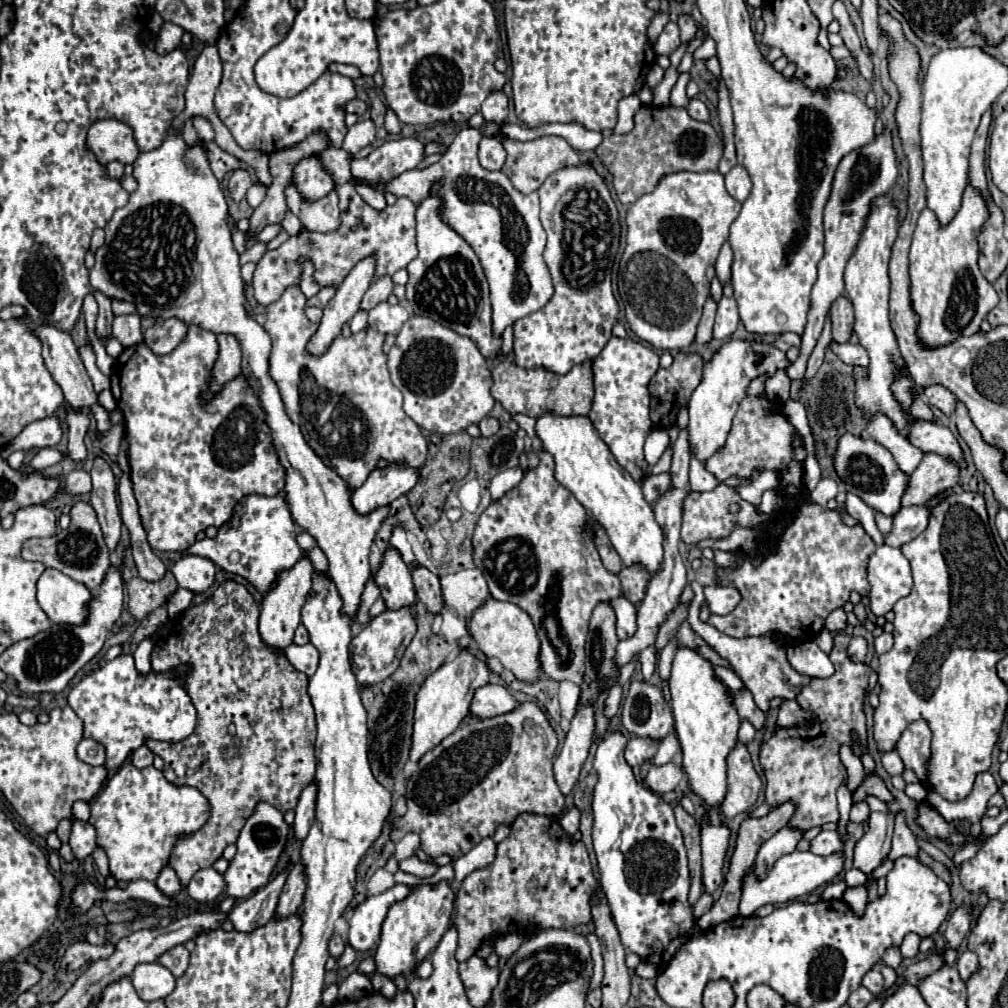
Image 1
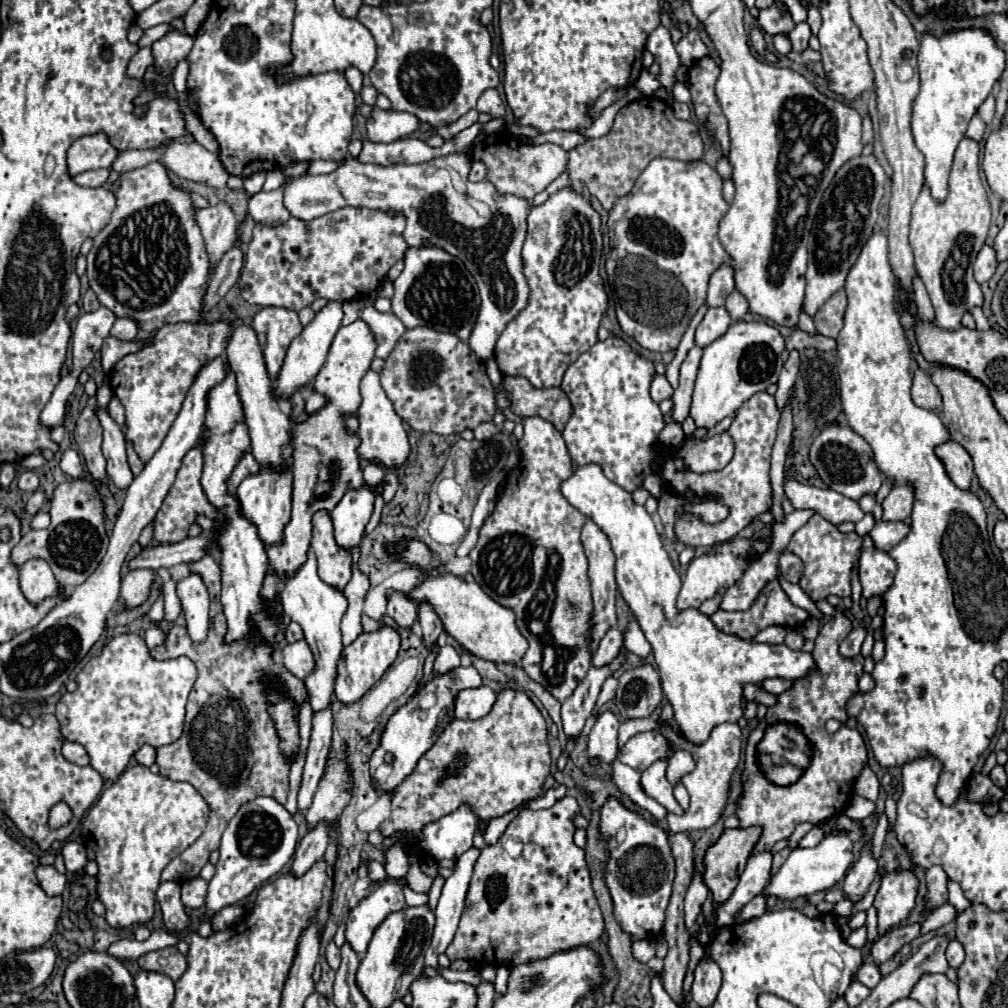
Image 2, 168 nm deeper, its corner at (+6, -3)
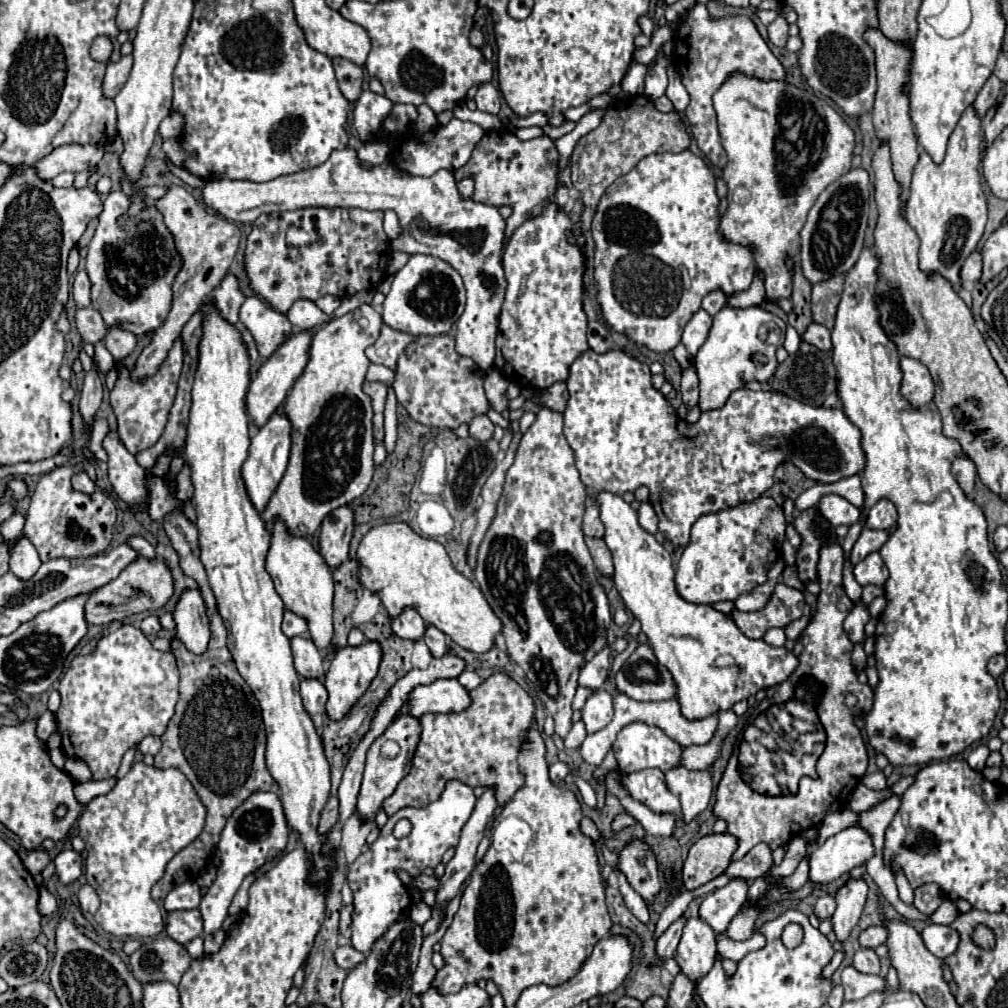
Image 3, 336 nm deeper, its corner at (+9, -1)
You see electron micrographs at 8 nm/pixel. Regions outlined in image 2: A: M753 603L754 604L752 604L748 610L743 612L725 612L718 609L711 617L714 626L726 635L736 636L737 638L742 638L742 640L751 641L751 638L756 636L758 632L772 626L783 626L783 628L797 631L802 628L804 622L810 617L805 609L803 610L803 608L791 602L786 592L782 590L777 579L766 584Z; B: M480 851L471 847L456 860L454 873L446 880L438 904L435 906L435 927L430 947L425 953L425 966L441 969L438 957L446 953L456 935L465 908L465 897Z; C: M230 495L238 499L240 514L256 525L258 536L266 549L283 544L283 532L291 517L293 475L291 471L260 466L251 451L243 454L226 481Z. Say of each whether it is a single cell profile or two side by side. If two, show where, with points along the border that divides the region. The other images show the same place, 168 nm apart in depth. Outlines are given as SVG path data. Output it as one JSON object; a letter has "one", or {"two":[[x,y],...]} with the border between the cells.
{"A":"one","B":"one","C":{"two":[[263,467],[248,475],[237,486],[235,494]]}}

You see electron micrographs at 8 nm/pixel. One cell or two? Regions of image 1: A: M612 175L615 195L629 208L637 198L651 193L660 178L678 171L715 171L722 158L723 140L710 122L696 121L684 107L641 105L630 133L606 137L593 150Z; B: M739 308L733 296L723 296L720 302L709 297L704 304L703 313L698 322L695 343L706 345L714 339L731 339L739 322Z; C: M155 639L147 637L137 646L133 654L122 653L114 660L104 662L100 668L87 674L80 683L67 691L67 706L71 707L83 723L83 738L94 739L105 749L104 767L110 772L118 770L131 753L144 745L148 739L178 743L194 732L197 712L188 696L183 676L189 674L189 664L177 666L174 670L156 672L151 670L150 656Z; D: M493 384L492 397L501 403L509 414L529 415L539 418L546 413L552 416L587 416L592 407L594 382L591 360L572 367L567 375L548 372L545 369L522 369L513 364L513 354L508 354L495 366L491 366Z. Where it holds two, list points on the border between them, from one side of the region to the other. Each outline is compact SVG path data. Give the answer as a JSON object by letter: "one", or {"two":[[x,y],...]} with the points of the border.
{"A":"one","B":{"two":[[717,302],[712,325],[713,336]]},"C":{"two":[[133,654],[134,664],[141,672],[144,673],[151,670]]},"D":"one"}

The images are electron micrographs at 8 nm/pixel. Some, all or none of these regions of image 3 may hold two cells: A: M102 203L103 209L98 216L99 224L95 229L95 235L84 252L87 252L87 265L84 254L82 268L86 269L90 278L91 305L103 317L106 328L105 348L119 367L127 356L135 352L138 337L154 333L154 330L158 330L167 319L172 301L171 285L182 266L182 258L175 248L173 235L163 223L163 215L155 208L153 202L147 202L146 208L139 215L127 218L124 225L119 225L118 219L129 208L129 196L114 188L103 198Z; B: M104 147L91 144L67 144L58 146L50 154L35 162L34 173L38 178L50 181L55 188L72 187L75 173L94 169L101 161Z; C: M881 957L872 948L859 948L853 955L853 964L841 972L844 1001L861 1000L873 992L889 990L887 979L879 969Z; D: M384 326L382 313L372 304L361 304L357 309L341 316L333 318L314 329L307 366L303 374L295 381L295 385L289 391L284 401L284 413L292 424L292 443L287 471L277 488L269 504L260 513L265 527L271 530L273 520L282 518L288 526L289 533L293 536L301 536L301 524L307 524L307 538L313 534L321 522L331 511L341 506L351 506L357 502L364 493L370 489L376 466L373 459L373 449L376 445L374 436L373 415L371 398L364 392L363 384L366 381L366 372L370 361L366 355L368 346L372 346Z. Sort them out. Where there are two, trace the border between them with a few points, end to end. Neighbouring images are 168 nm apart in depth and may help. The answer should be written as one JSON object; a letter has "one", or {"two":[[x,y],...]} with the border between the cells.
{"A":{"two":[[106,331],[117,326],[130,331],[137,337]]},"B":{"two":[[74,173],[63,171],[57,173],[50,181]]},"C":{"two":[[851,965],[862,973],[881,974]]},"D":"one"}

